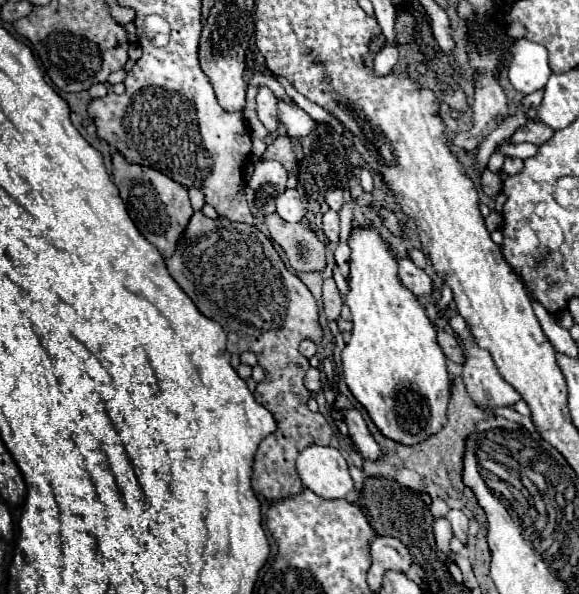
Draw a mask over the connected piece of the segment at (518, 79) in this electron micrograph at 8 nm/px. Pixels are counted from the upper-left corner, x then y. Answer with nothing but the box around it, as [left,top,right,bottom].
[509,39,549,93]

